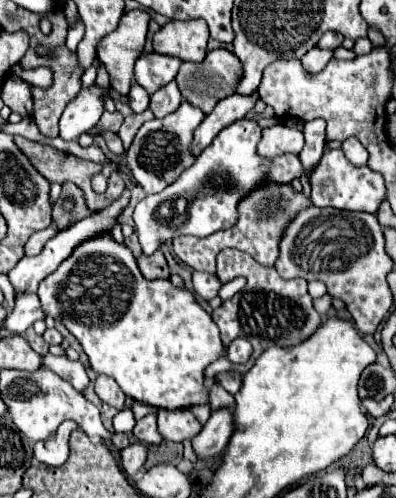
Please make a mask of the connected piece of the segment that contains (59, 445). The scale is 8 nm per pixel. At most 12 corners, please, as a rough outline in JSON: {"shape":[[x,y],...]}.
{"shape":[[63,421],[49,441],[37,441],[35,459],[59,467],[69,457],[69,435],[79,425]]}

